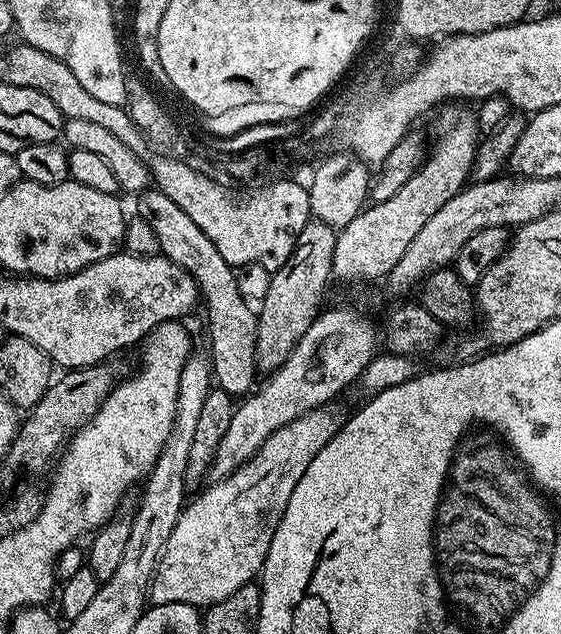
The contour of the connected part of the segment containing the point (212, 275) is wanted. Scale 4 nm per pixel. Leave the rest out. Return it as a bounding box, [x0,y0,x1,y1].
[137,190,259,397]

